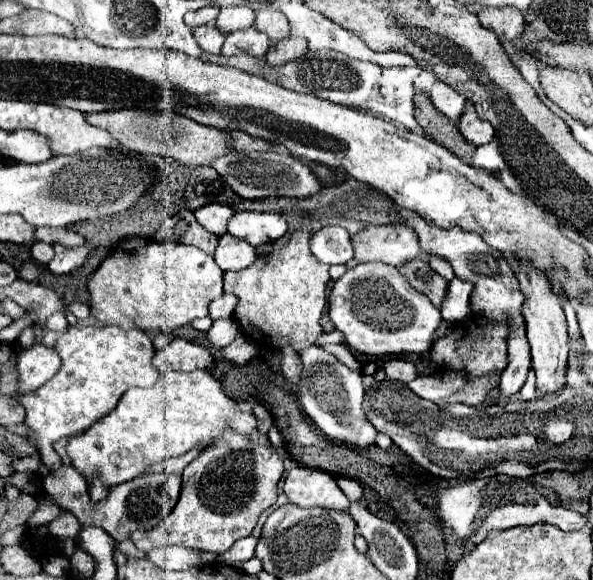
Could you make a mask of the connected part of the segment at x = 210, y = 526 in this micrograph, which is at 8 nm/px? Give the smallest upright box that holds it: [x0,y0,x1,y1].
[135,431,283,553]

